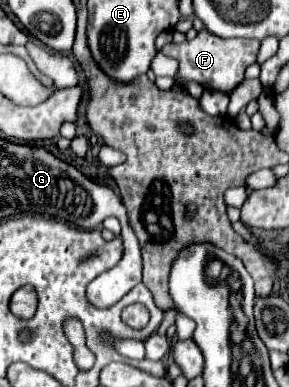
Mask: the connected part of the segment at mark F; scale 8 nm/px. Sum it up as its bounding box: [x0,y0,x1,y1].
[162,30,260,92]

